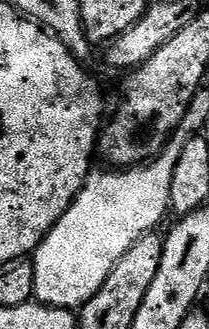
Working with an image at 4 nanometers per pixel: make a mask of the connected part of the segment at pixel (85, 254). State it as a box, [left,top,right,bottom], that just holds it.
[32,146,176,309]

